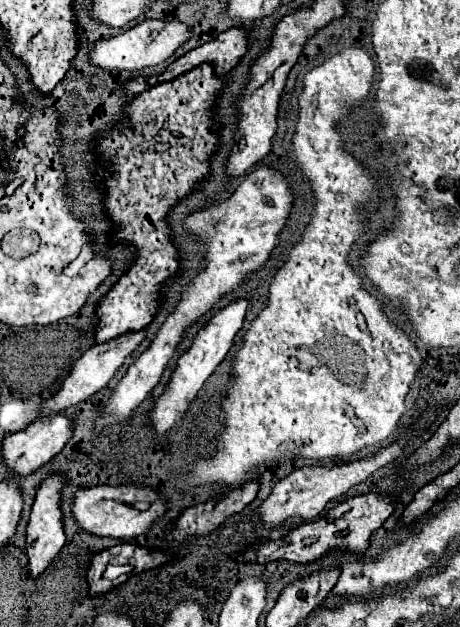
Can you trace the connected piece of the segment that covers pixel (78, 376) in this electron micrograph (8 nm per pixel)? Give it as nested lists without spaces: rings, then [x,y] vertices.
[[[139,330],[139,332],[125,332],[121,336],[115,336],[103,344],[95,344],[91,350],[87,350],[79,360],[73,362],[73,368],[69,372],[69,376],[65,378],[65,382],[61,384],[61,390],[47,402],[43,402],[43,410],[39,416],[49,416],[49,414],[57,414],[61,412],[63,408],[67,406],[73,406],[73,404],[79,404],[81,400],[87,400],[91,398],[95,392],[99,392],[101,388],[105,388],[109,384],[109,380],[117,374],[117,370],[125,364],[127,356],[131,356],[139,346],[141,342],[145,340],[145,332]]]

